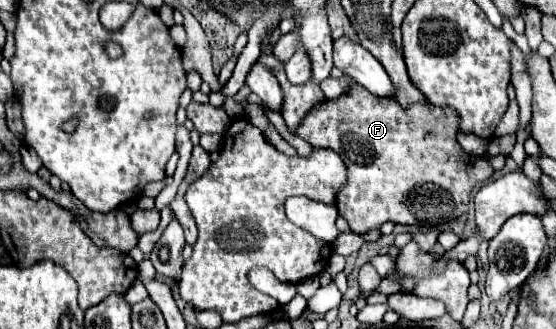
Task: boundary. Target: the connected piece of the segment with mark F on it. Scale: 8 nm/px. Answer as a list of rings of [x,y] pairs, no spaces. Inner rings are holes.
[[[351,86],[343,96],[335,100],[323,100],[321,104],[313,106],[311,112],[301,120],[301,124],[291,132],[299,134],[313,148],[331,148],[343,158],[347,166],[347,184],[339,190],[335,206],[339,210],[339,216],[345,218],[349,228],[357,234],[379,228],[387,220],[411,226],[439,226],[465,214],[469,210],[471,190],[487,182],[495,172],[489,164],[489,158],[509,154],[515,146],[515,134],[507,134],[489,142],[487,156],[467,154],[457,142],[457,110],[433,106],[429,102],[399,108],[395,102],[381,102],[381,98],[369,94],[361,86]]]

